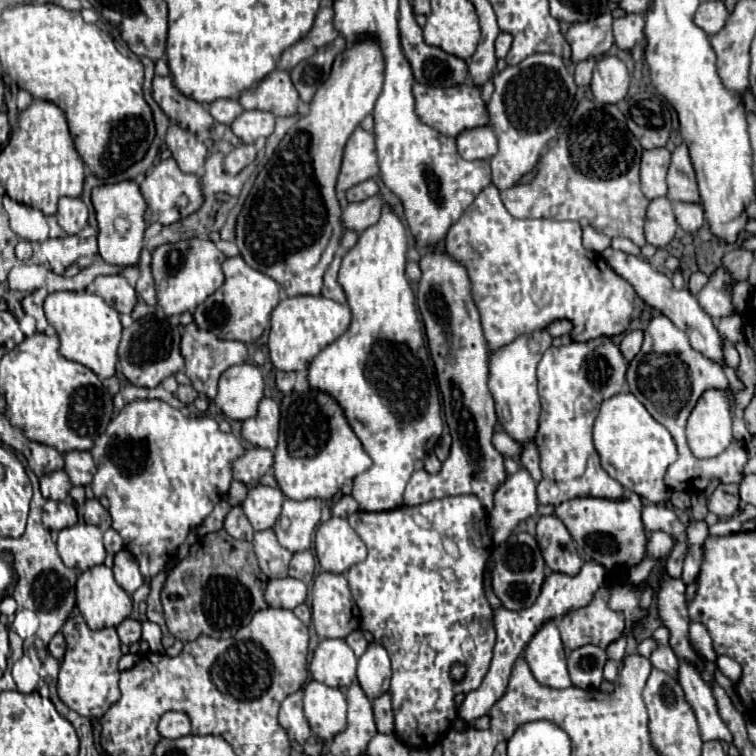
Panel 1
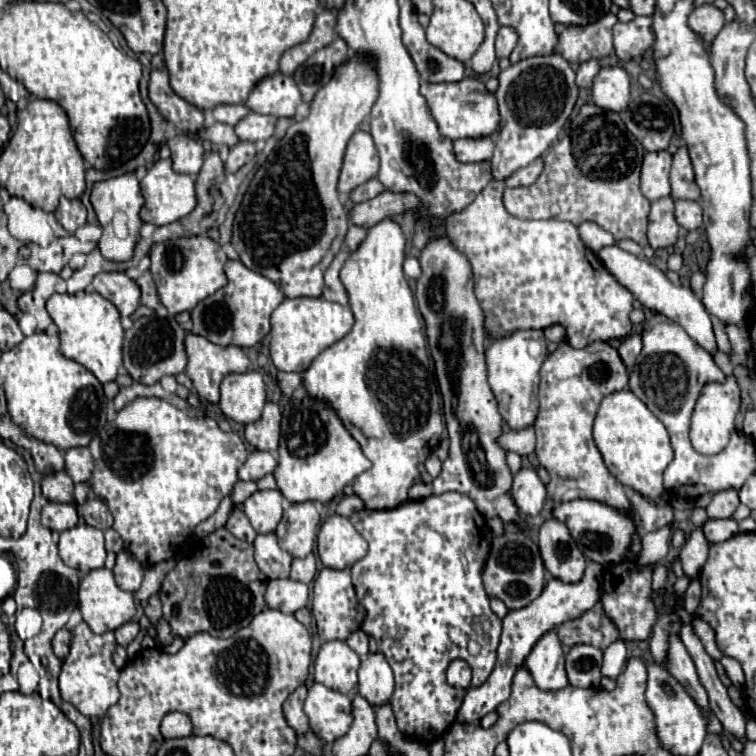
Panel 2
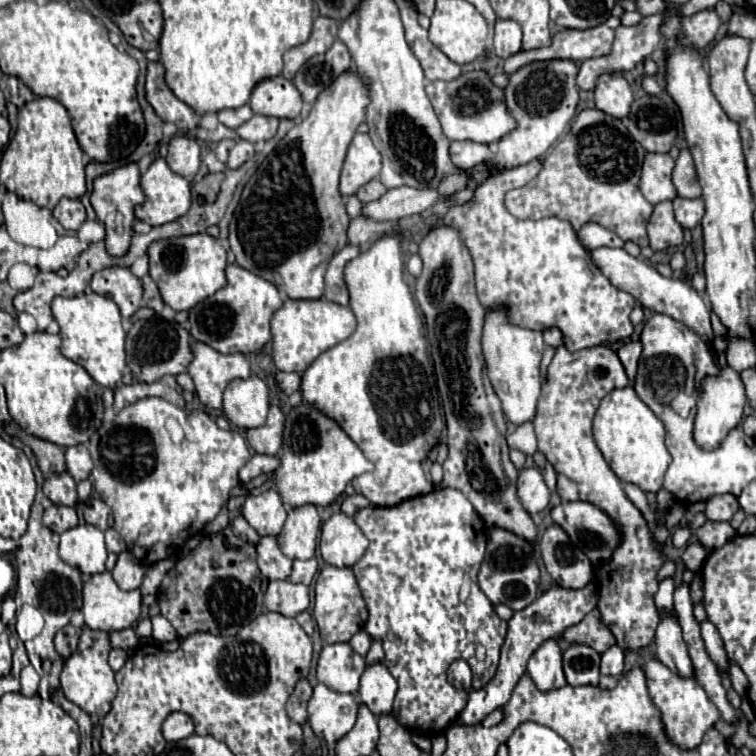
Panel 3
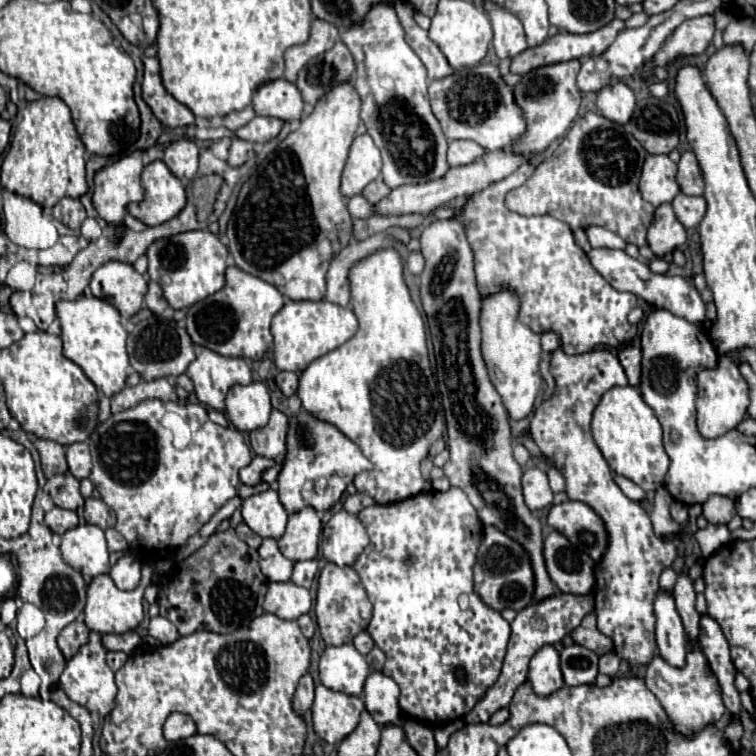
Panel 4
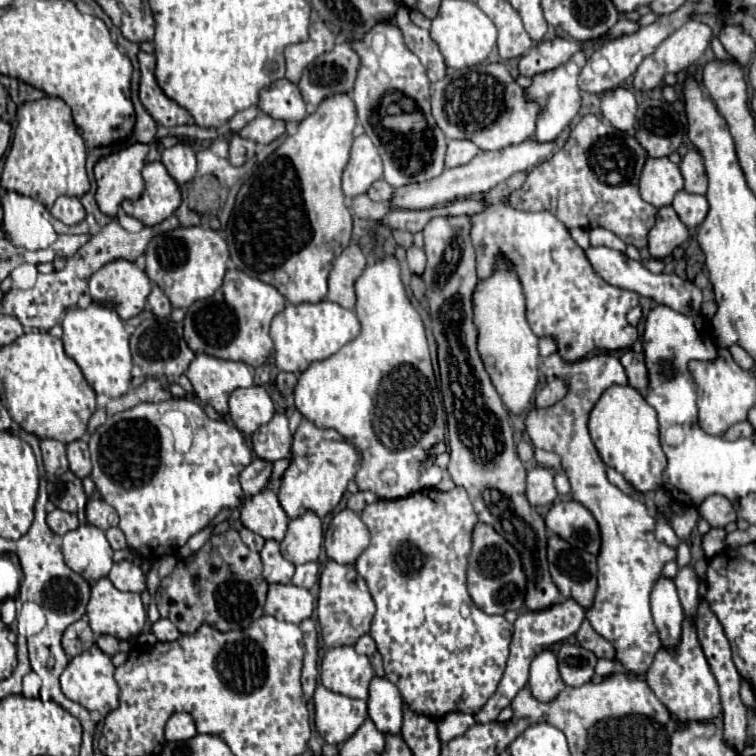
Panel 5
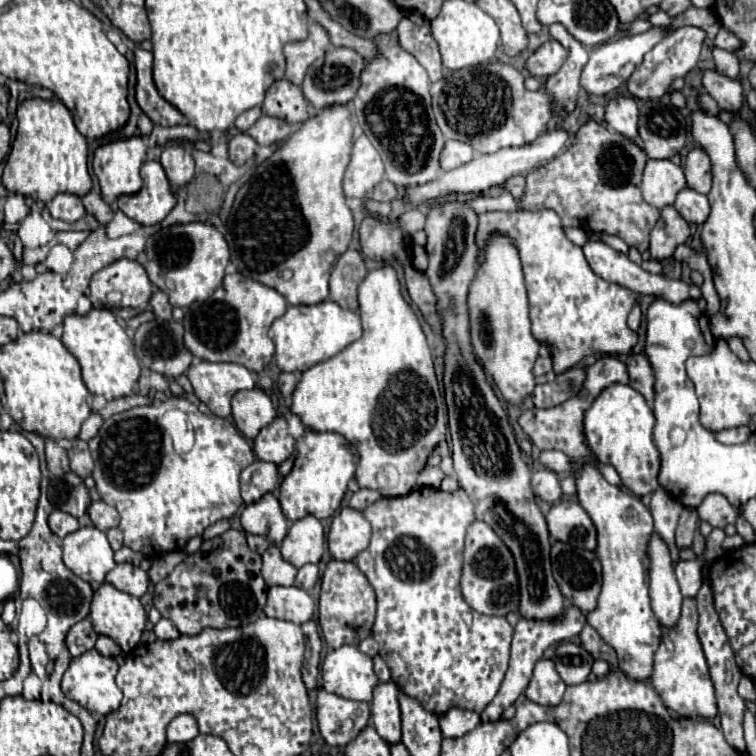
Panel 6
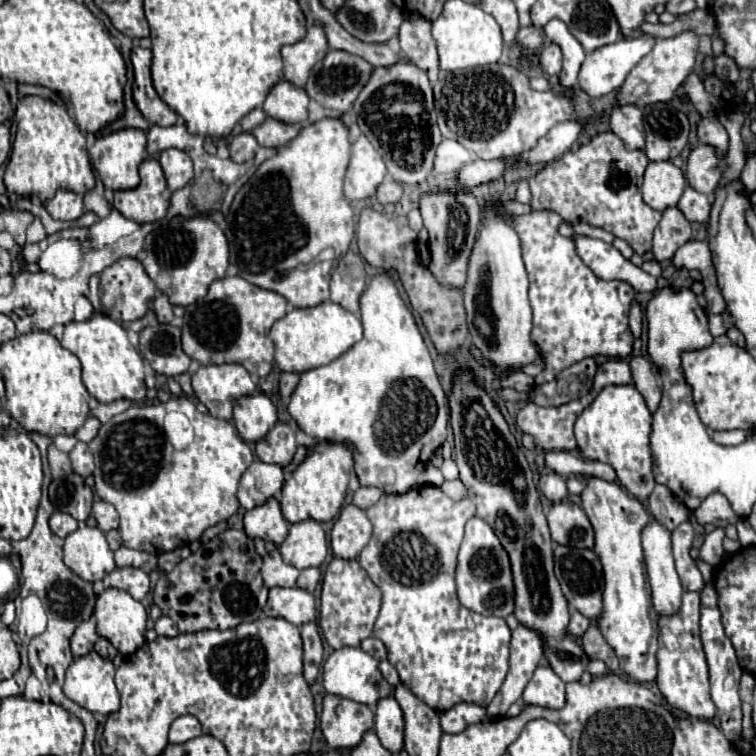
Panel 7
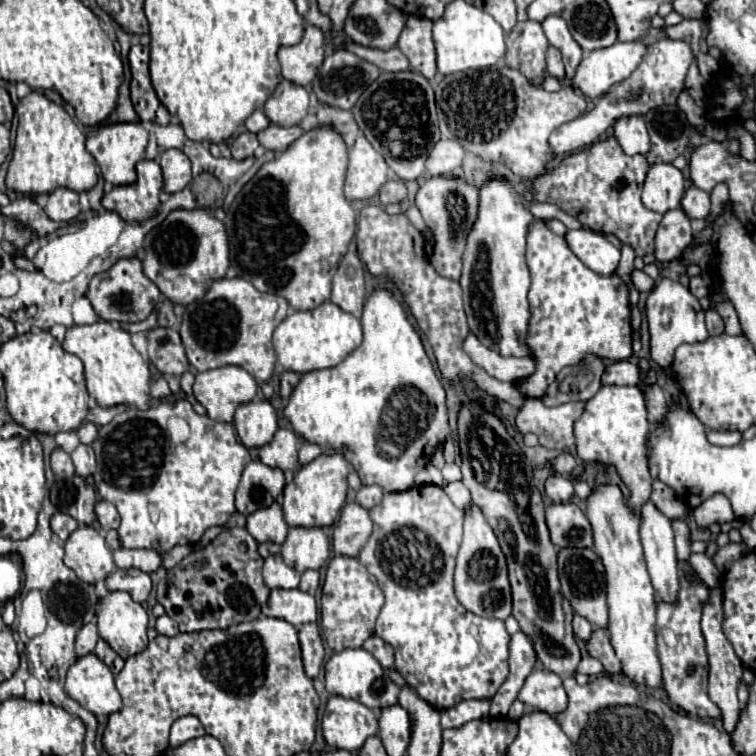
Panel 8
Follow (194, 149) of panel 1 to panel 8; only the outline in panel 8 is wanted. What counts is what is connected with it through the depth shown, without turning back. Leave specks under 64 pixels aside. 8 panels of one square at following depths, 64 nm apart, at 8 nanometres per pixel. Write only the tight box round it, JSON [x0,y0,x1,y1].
[158,148,192,194]

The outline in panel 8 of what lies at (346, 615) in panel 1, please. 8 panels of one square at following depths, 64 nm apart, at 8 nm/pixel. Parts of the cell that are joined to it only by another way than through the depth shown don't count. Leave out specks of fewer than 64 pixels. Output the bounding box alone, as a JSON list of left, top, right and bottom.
[322,556,384,650]

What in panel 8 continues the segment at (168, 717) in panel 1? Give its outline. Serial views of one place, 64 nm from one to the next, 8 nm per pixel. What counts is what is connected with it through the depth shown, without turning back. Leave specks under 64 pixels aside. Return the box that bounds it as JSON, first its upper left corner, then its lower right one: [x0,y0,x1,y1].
[170,716,204,748]

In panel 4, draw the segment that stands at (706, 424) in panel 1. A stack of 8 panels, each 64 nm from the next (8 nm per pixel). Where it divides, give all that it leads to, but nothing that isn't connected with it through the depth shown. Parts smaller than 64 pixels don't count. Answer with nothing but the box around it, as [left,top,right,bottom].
[696,354,748,440]

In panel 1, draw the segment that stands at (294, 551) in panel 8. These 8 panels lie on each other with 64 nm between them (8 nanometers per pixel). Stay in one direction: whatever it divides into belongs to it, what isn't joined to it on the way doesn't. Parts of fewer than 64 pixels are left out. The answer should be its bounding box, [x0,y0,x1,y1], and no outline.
[274,498,320,552]

